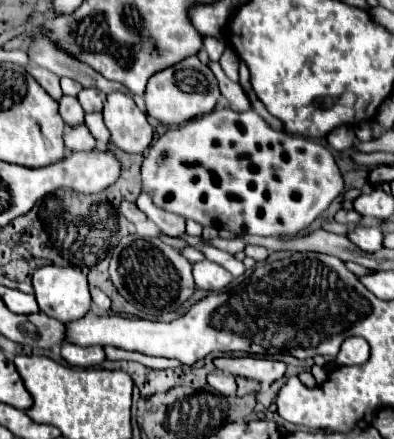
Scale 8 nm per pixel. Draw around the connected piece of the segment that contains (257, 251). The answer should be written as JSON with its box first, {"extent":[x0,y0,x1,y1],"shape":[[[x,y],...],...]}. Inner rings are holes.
{"extent":[244,244,270,262],"shape":[[[248,244],[248,246],[244,248],[244,252],[246,252],[246,256],[254,258],[256,262],[264,262],[264,260],[268,258],[268,254],[270,254],[264,246],[254,246],[254,244]]]}

